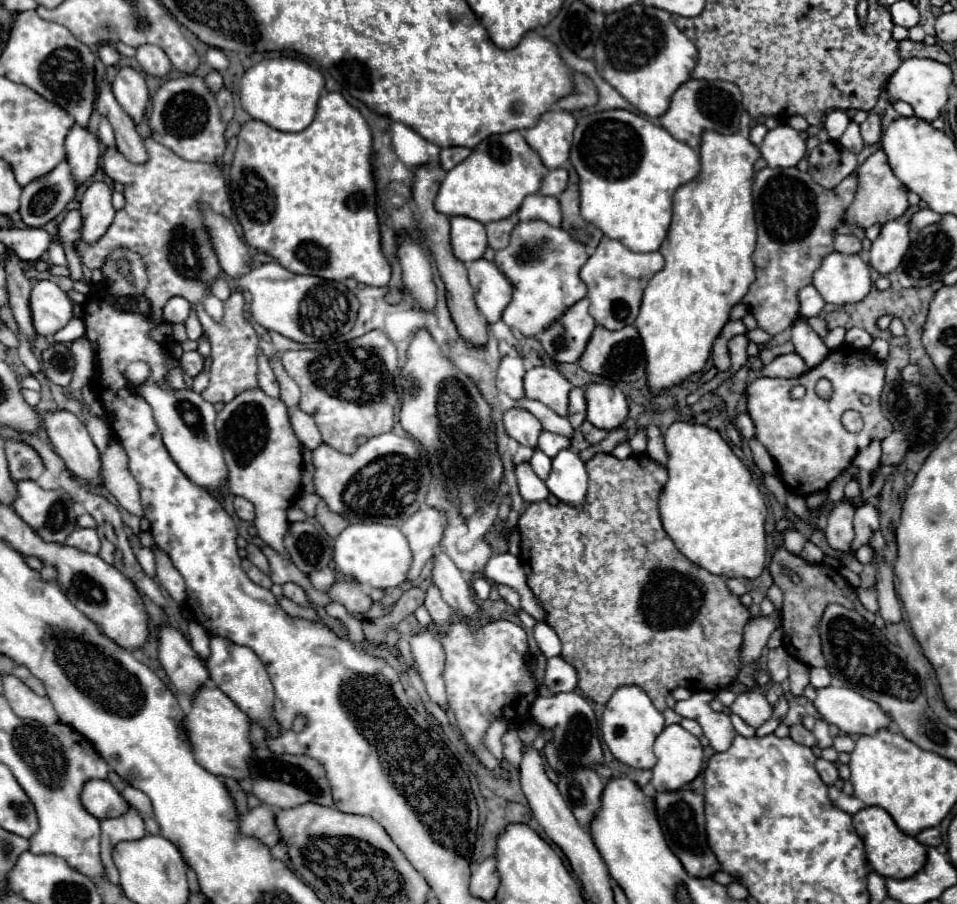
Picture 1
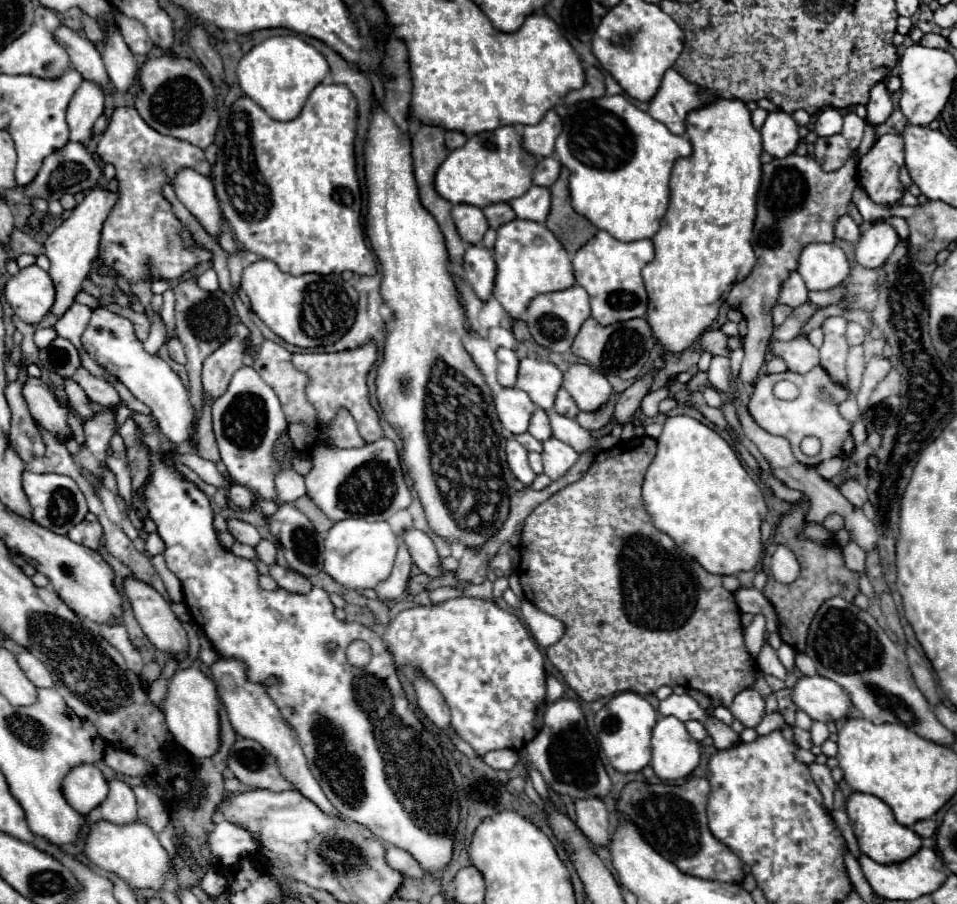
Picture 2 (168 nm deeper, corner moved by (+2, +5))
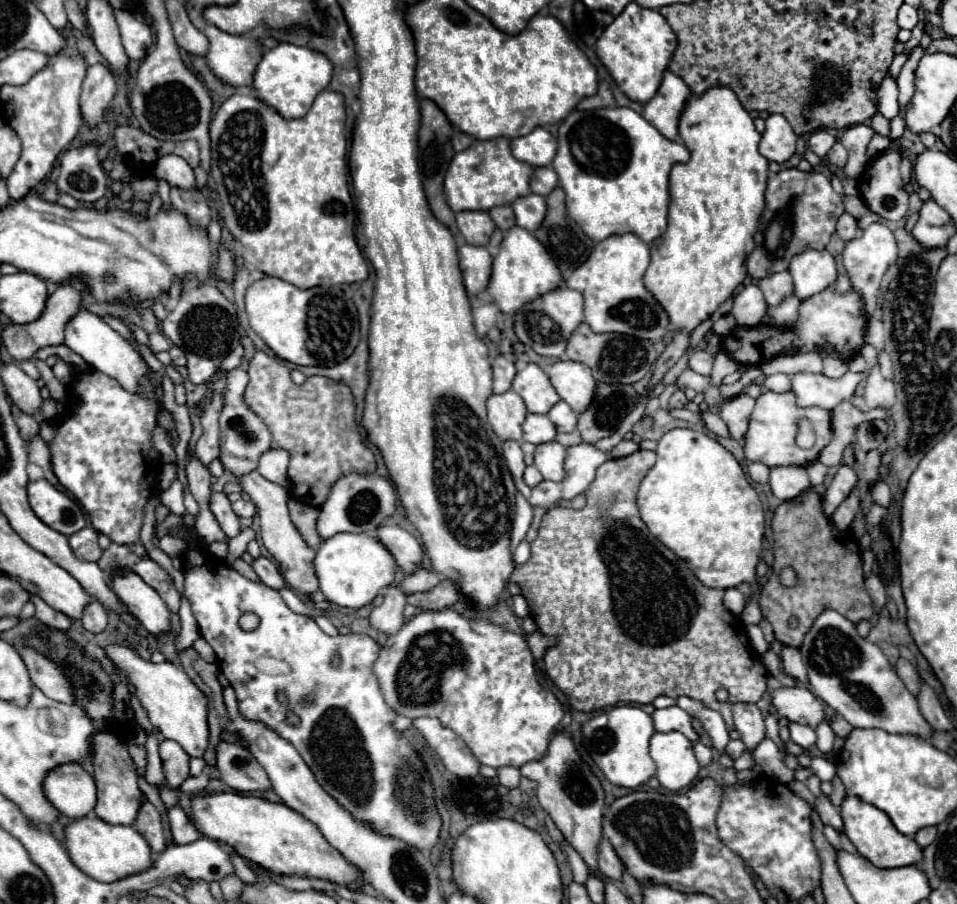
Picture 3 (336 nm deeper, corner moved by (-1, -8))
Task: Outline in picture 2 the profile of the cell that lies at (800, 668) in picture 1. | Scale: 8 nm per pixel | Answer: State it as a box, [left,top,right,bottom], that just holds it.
[777,644,795,672]

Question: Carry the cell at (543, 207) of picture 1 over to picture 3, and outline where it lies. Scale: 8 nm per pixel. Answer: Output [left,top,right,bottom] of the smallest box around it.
[512,193,546,231]

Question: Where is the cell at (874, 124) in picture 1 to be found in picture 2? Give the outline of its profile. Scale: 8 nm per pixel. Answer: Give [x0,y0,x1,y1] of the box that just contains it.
[865,84,893,126]

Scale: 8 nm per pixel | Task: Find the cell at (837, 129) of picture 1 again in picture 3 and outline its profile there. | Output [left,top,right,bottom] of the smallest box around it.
[808,129,836,157]

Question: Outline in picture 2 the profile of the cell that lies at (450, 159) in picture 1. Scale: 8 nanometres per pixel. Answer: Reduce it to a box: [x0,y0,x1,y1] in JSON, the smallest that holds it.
[445,132,467,152]

